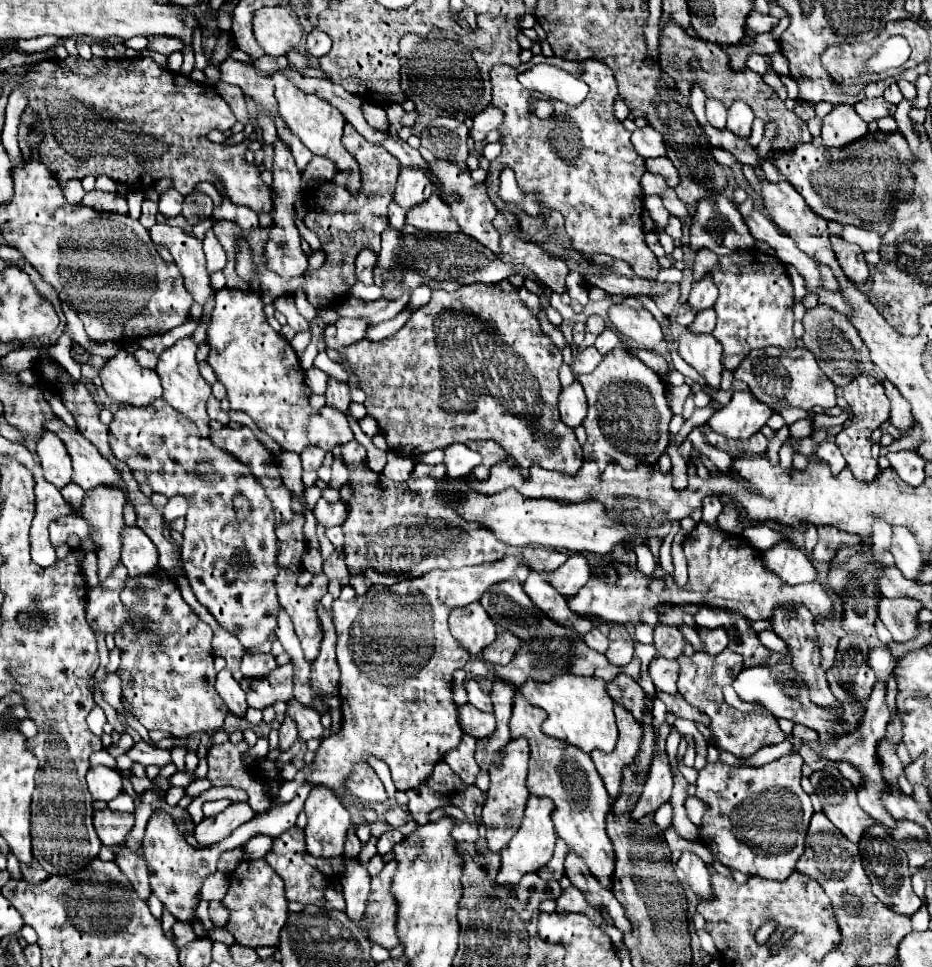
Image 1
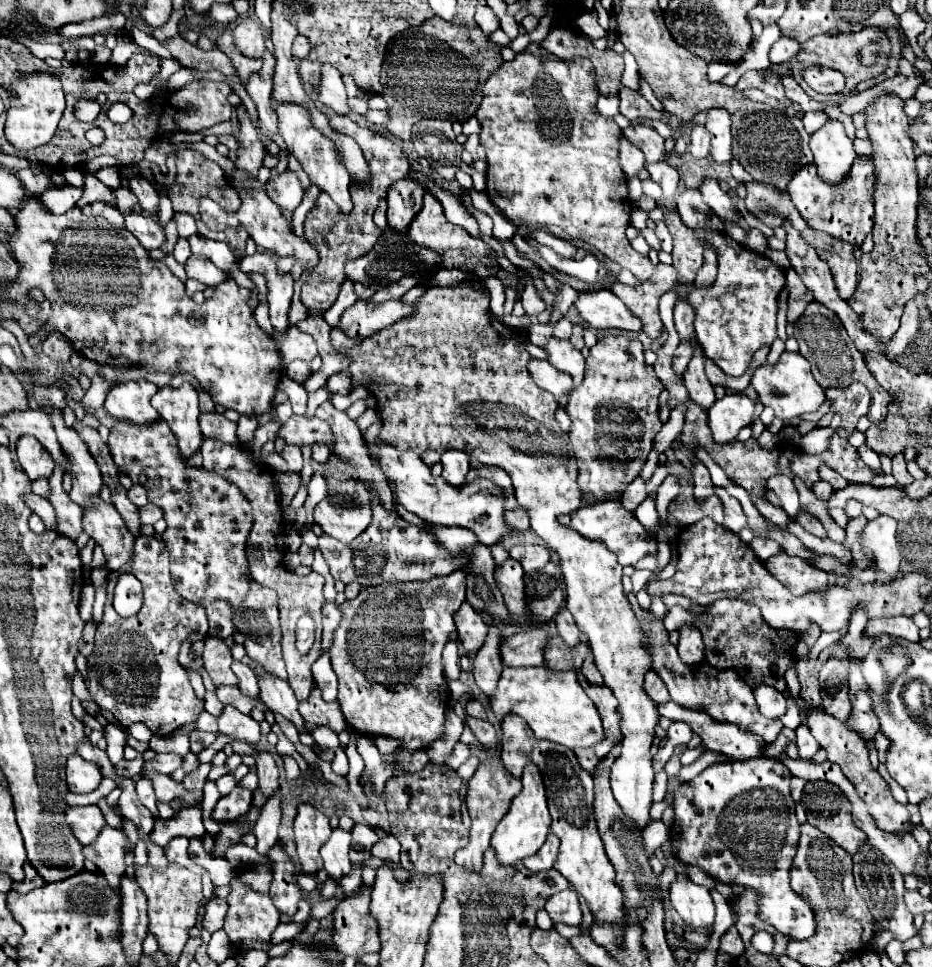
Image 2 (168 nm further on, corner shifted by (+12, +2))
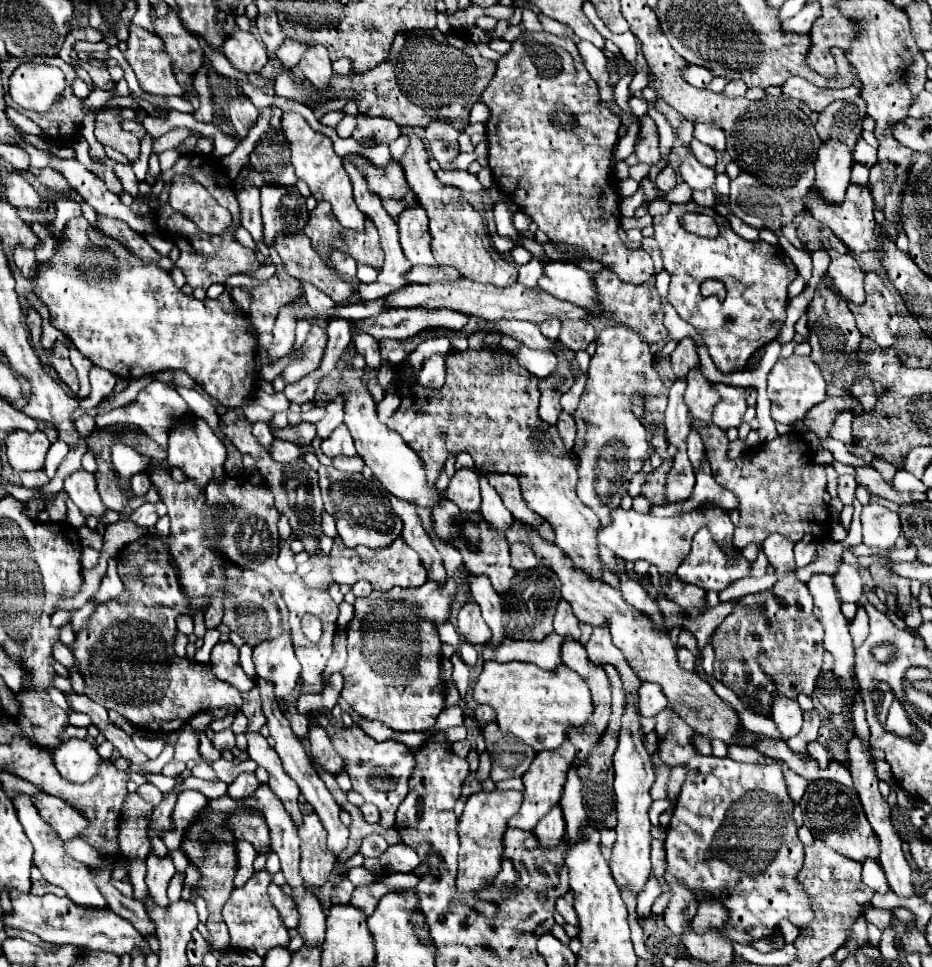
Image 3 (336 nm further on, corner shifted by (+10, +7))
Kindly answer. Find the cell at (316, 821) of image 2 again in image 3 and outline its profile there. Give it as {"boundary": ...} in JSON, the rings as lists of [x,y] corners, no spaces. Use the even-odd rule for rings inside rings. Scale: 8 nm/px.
{"boundary":[[[307,814],[303,826],[299,828],[301,838],[301,878],[311,888],[321,888],[337,862],[335,854],[327,848],[327,834],[319,816]]]}

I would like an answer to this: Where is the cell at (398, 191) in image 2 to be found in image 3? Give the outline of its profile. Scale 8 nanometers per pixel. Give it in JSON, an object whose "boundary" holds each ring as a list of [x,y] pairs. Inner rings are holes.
{"boundary":[[[421,206],[405,210],[399,220],[399,234],[401,234],[401,246],[411,264],[421,266],[439,266],[431,254],[431,238],[429,238],[429,226],[427,226],[427,214]]]}

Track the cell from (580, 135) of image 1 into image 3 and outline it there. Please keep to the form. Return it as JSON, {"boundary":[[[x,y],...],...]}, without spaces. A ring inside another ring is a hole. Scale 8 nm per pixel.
{"boundary":[[[521,32],[511,50],[497,62],[497,72],[481,100],[489,104],[491,118],[487,122],[489,168],[495,186],[513,200],[537,226],[549,236],[549,242],[579,248],[587,258],[615,272],[623,282],[643,284],[653,276],[653,260],[643,250],[627,248],[617,234],[619,228],[619,196],[613,180],[613,148],[619,140],[619,118],[601,106],[601,96],[595,80],[585,70],[585,64],[571,38],[547,32]]]}

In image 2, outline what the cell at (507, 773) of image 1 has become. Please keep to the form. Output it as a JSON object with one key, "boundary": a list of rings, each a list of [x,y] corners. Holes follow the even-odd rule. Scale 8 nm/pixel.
{"boundary":[[[487,751],[485,759],[481,761],[479,769],[475,771],[475,775],[471,777],[469,785],[467,785],[467,795],[465,795],[465,803],[469,809],[469,817],[471,817],[471,829],[469,829],[469,845],[461,851],[457,851],[455,855],[455,863],[461,867],[467,867],[471,871],[479,871],[483,865],[483,853],[485,849],[489,849],[489,841],[491,835],[497,827],[497,823],[503,819],[503,815],[509,811],[511,799],[521,791],[521,779],[513,777],[509,773],[509,769],[503,765],[499,751]]]}

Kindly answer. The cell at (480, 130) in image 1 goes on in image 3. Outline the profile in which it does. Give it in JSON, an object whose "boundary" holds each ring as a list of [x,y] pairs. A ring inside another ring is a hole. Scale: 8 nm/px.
{"boundary":[[[477,102],[471,110],[471,124],[487,122],[487,118],[489,118],[489,106],[485,106],[485,102]]]}

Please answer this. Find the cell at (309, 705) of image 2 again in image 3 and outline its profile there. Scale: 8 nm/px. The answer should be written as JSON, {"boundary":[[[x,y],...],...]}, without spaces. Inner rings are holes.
{"boundary":[[[311,724],[311,726],[309,726],[309,744],[311,744],[309,752],[311,752],[313,760],[315,760],[325,772],[329,772],[329,774],[335,776],[335,774],[339,774],[339,772],[343,770],[343,760],[341,760],[341,756],[335,752],[335,748],[333,748],[327,732],[325,732],[321,726],[317,726],[317,724]]]}

